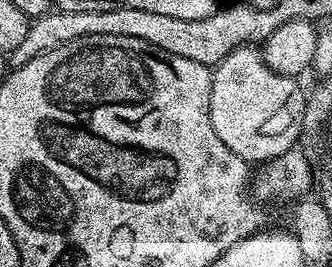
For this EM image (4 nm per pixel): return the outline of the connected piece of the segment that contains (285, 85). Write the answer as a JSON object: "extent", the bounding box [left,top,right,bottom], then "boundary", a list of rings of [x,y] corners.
{"extent":[210,45,308,164],"boundary":[[[257,45],[236,48],[212,70],[210,119],[216,136],[236,156],[251,164],[268,163],[295,149],[299,145],[308,95],[298,84],[298,78],[272,72]]]}

